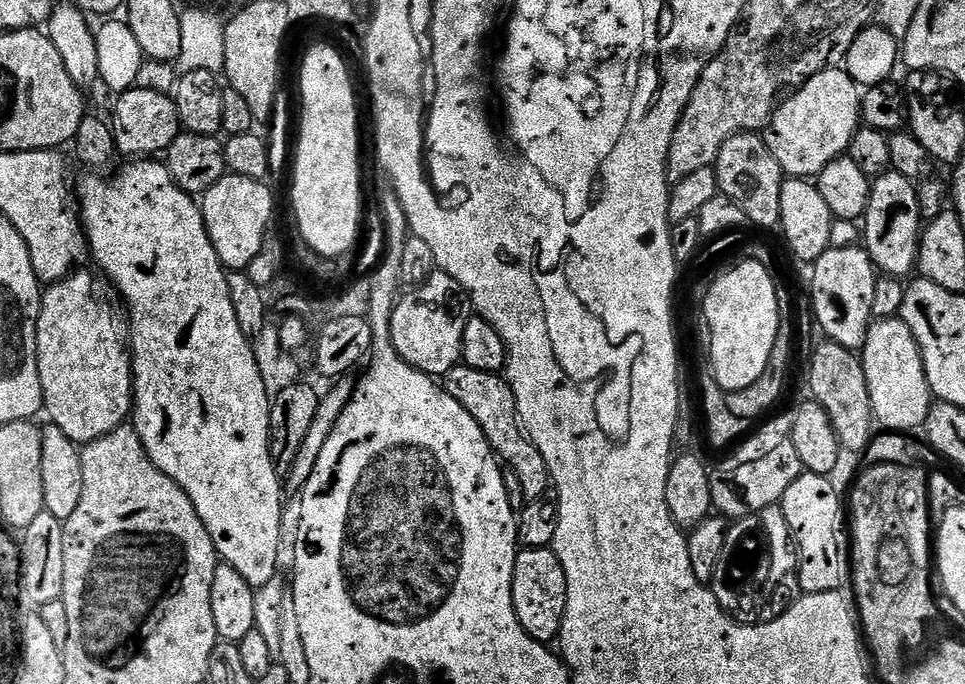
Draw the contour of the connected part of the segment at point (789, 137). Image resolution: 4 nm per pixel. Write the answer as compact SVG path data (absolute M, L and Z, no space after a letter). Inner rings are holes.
M833 66L814 74L794 95L782 101L770 121L772 133L766 136L770 154L778 158L781 170L792 178L816 178L827 164L845 155L862 124L861 99L856 81L848 77L843 67Z

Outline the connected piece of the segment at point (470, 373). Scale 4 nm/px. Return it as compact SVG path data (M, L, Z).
M461 362L442 377L442 387L464 407L466 414L470 414L474 422L478 422L492 451L509 471L518 476L526 500L531 502L545 499L550 492L546 458L542 458L538 446L534 446L534 442L528 439L528 434L520 423L520 417L516 415L516 399L507 379L494 372L474 370L469 364Z

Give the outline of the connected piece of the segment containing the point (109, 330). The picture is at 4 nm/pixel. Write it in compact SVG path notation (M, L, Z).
M77 270L62 282L47 285L40 298L36 327L36 357L44 395L43 411L46 416L48 412L47 419L78 446L113 432L129 419L134 407L128 310L111 280L95 271L84 271Z

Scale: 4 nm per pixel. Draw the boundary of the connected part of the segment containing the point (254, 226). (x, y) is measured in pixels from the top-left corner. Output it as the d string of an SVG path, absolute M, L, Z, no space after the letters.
M225 174L202 197L208 237L225 269L246 270L258 250L262 250L264 237L270 232L268 223L272 220L272 192L266 185L264 180Z

